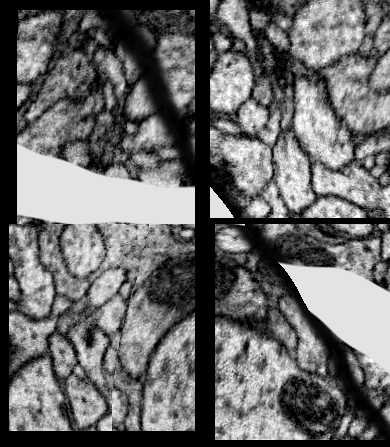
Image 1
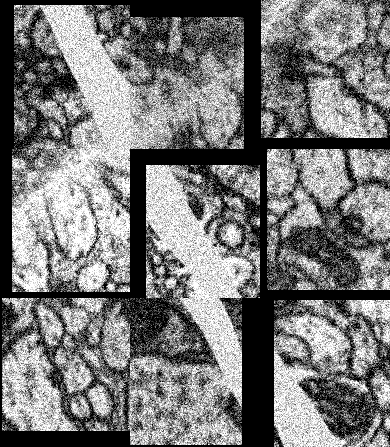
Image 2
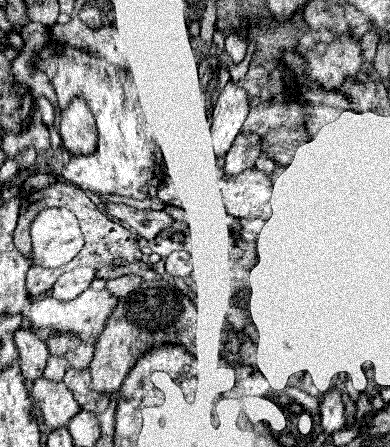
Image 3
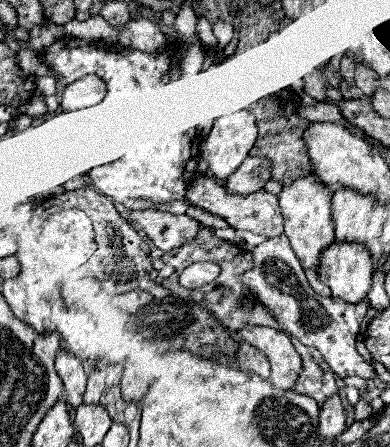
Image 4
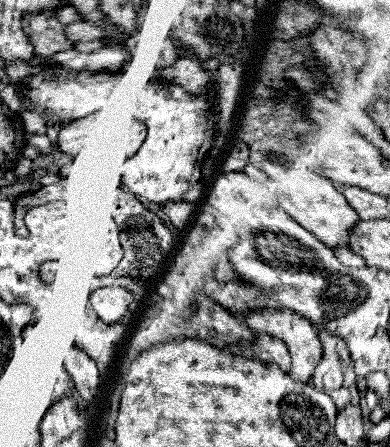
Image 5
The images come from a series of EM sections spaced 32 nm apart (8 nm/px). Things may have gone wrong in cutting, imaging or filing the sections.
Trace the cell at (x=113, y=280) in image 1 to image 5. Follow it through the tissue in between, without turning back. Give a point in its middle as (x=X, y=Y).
(x=110, y=303)

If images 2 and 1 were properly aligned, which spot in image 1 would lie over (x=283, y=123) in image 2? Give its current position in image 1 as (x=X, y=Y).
(x=272, y=124)

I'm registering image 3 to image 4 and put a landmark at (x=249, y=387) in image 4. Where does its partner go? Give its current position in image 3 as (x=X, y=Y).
(x=252, y=383)

